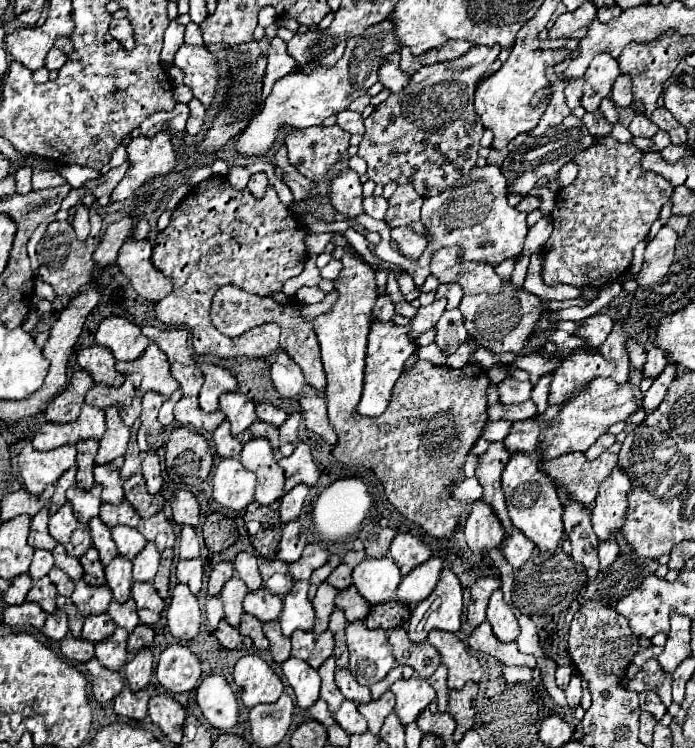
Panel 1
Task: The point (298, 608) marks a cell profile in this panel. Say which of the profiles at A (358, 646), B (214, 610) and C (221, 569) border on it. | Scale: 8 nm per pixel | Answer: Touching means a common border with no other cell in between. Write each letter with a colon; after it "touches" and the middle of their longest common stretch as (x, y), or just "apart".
A: apart
B: apart
C: apart

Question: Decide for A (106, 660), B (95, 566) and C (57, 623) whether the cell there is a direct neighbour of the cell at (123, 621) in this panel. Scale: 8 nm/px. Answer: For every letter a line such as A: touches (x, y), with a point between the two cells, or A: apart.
A: touches (123, 629)
B: apart
C: apart

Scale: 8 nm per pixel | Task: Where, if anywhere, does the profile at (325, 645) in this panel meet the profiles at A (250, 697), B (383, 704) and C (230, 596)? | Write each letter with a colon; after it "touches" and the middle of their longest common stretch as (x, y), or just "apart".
A: apart
B: apart
C: apart

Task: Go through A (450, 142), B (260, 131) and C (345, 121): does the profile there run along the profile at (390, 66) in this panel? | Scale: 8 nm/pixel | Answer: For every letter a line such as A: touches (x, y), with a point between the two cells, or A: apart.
A: touches (403, 88)
B: touches (382, 61)
C: apart

